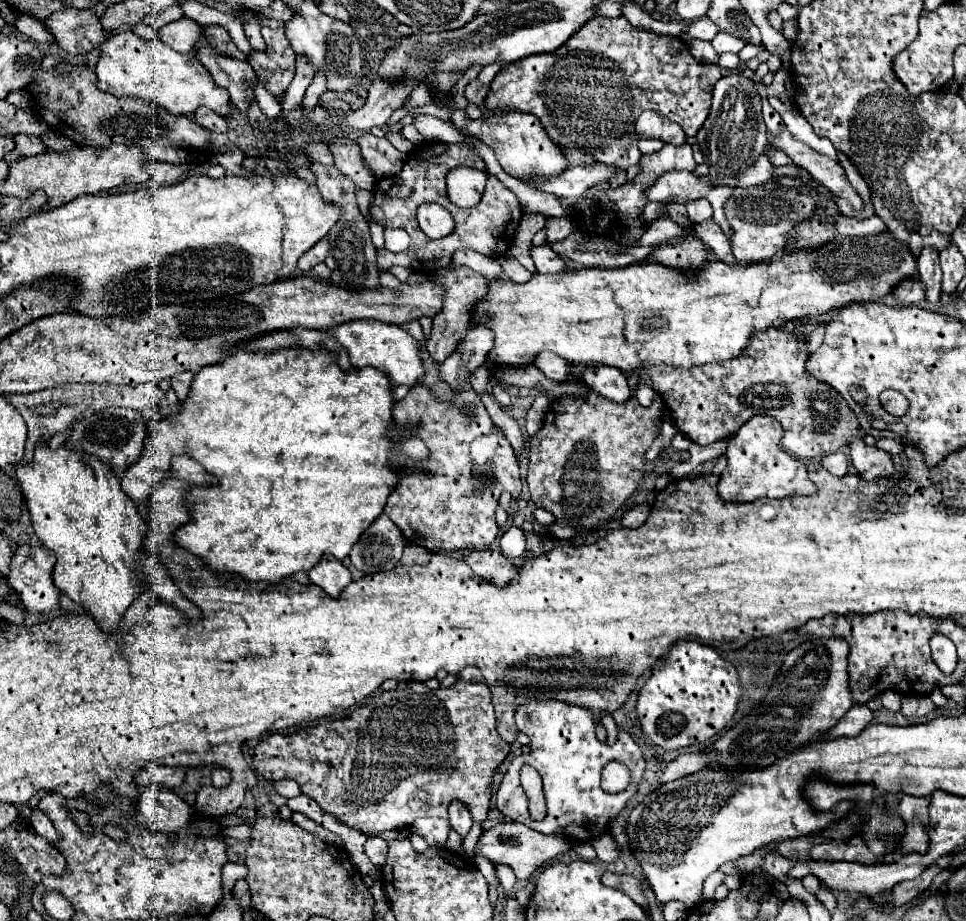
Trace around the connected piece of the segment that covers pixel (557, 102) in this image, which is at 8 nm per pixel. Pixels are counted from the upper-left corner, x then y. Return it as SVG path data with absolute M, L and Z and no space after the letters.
M597 16L577 34L573 34L573 38L569 38L561 50L555 50L553 54L533 54L529 58L521 58L521 62L507 64L505 70L493 78L485 104L493 110L521 110L535 114L541 120L547 136L557 146L585 150L585 154L591 154L599 162L629 168L641 158L637 148L639 136L635 132L639 114L645 110L655 110L679 124L687 136L695 136L709 114L713 86L721 76L725 76L723 68L695 60L689 44L679 38L635 28L625 16Z

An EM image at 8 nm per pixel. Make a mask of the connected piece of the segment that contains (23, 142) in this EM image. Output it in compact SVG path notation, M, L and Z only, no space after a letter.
M15 134L13 140L15 140L15 148L13 148L13 152L7 154L7 164L15 162L19 158L27 158L27 156L35 156L35 154L45 152L45 144L39 138L33 138L27 134Z

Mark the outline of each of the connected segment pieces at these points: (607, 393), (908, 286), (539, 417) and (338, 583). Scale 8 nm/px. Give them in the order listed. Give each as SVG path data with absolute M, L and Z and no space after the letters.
M589 364L583 372L585 384L613 402L625 402L631 396L627 378L621 370L605 364Z
M905 282L905 286L897 286L893 290L893 298L901 304L919 304L925 300L925 284L923 282Z
M541 392L541 394L535 398L535 402L533 402L533 406L529 408L529 412L527 412L527 434L529 434L529 436L533 436L533 434L541 428L541 422L543 422L543 416L545 416L547 406L549 406L549 398L547 398L545 392Z
M323 554L323 558L313 566L313 570L307 572L307 576L333 598L337 598L337 594L341 594L341 590L351 582L351 572L337 558L327 554Z

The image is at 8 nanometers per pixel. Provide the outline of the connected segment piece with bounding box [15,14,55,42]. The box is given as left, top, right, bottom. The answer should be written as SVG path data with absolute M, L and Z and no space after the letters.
M21 14L21 16L15 20L15 28L17 28L21 34L29 36L31 40L37 40L37 42L55 42L53 34L49 34L49 30L47 30L39 20L35 20L35 18L31 18L31 16Z

